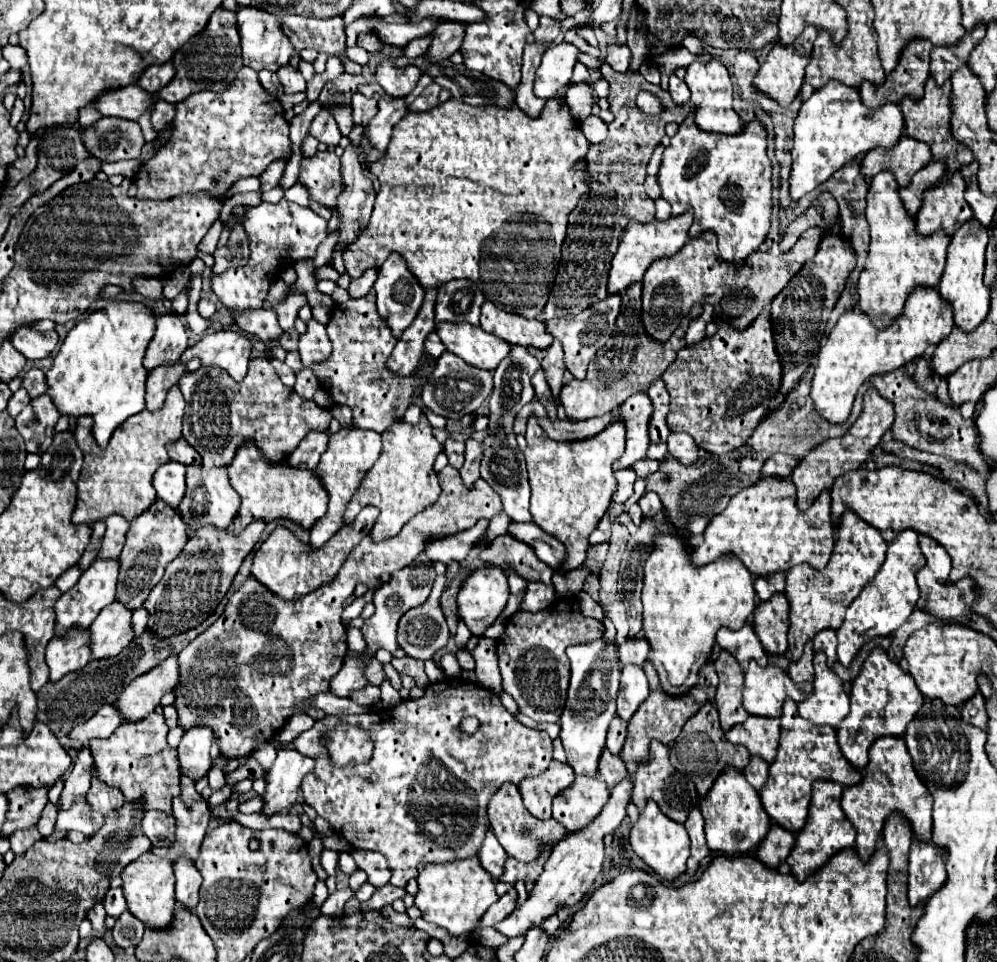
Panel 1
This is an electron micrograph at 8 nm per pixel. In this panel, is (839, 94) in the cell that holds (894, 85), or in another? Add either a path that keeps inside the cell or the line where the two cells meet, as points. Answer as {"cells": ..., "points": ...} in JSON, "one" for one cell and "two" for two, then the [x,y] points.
{"cells":"two","points":[[859,88],[863,103],[869,109],[876,109],[878,106],[883,106],[885,105],[885,103],[888,102],[895,102],[900,104]]}

